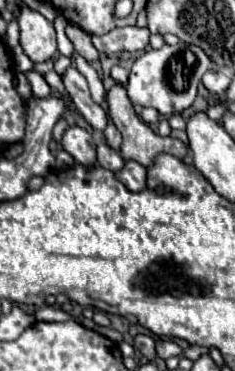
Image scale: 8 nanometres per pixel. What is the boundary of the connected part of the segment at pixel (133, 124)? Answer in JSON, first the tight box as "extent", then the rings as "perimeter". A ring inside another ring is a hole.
{"extent":[108,85,188,167],"perimeter":[[[114,85],[110,91],[108,91],[108,103],[110,103],[110,119],[114,121],[114,125],[118,127],[118,131],[122,133],[122,145],[120,145],[120,155],[126,159],[126,161],[138,161],[140,165],[144,167],[150,167],[156,159],[156,155],[160,153],[170,153],[174,157],[186,157],[188,153],[188,147],[186,143],[182,143],[180,139],[172,139],[172,137],[160,137],[158,133],[154,133],[132,109],[132,101],[128,99],[126,95],[126,89],[122,85]]]}

